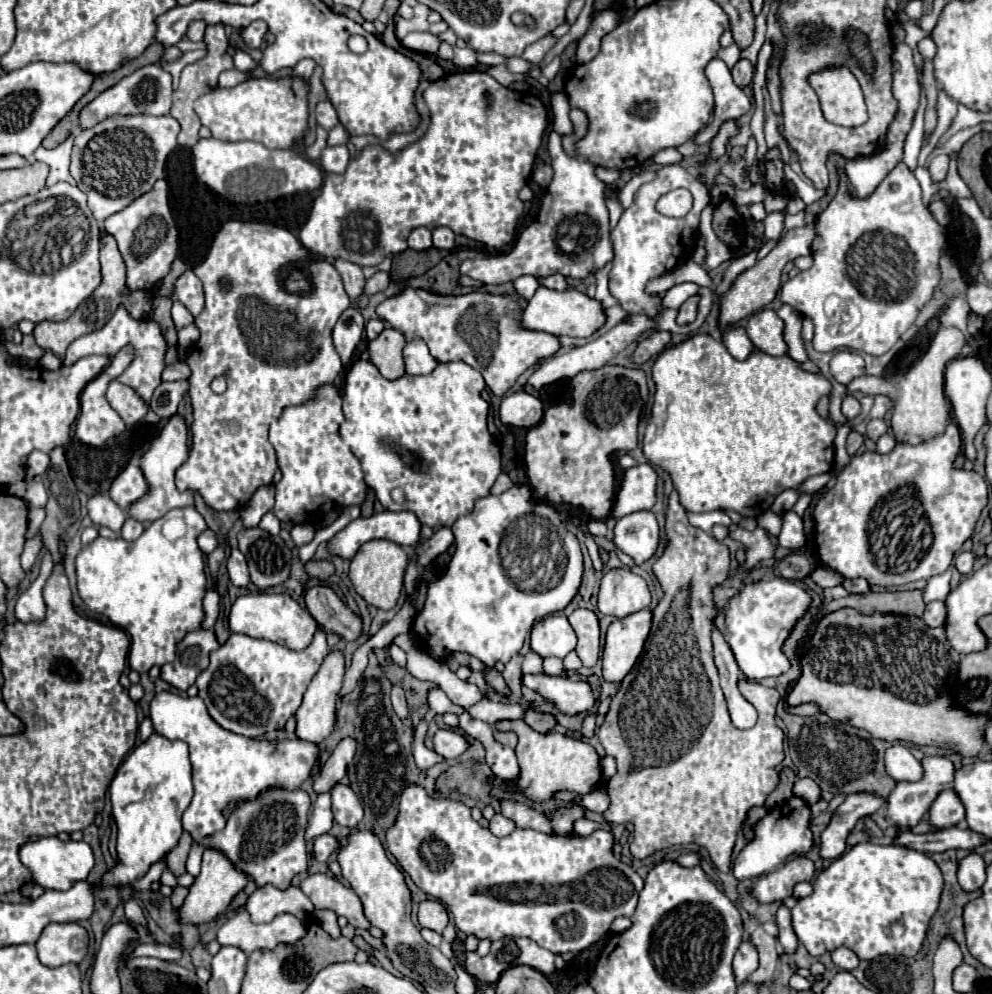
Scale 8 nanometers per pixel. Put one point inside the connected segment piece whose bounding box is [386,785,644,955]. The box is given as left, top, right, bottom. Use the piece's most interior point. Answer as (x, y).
(563, 891)

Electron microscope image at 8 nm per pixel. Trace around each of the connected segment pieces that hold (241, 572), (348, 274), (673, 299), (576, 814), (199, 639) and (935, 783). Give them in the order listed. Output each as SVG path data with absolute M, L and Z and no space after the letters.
M232 549L232 555L228 559L228 575L230 575L230 581L236 587L246 587L250 583L246 559L244 559L244 555L238 549Z
M336 259L334 261L334 267L336 271L342 275L344 279L344 287L346 287L346 293L350 295L350 299L354 301L362 289L364 289L364 275L362 275L362 267L356 265L356 263L350 263L350 261L344 261L344 259Z
M678 283L674 287L670 287L662 299L662 307L664 309L678 309L690 295L696 295L700 291L700 285L696 283Z
M574 805L572 809L558 809L552 813L552 827L554 833L570 833L574 821L584 817L584 809L580 805Z
M196 629L192 633L186 633L186 637L176 647L176 659L174 663L166 663L162 667L160 677L174 685L180 691L186 691L190 685L194 685L196 677L208 667L208 655L210 651L218 649L218 641L212 629Z
M924 757L922 759L924 767L924 777L916 782L898 782L894 791L888 795L888 805L886 805L886 817L900 829L912 829L920 823L924 813L930 809L932 801L938 797L940 791L948 789L954 779L954 765L946 757Z

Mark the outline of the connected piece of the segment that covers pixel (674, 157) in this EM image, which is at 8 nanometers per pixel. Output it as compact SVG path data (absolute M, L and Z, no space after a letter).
M662 149L652 159L656 163L660 163L660 165L672 165L672 163L680 163L682 161L682 155L676 149Z

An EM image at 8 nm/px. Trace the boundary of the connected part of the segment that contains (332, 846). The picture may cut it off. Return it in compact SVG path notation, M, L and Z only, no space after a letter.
M320 835L320 837L316 837L316 841L314 841L314 859L316 861L328 861L328 857L330 857L330 853L334 853L338 849L338 841L332 837L332 835Z

